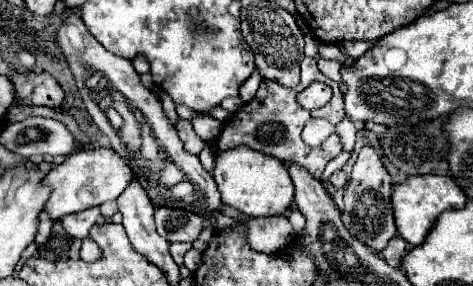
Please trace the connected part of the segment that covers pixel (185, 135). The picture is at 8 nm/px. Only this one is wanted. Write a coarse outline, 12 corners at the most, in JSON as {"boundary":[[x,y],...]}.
{"boundary":[[192,122],[176,124],[184,150],[200,154],[206,142],[194,132]]}

